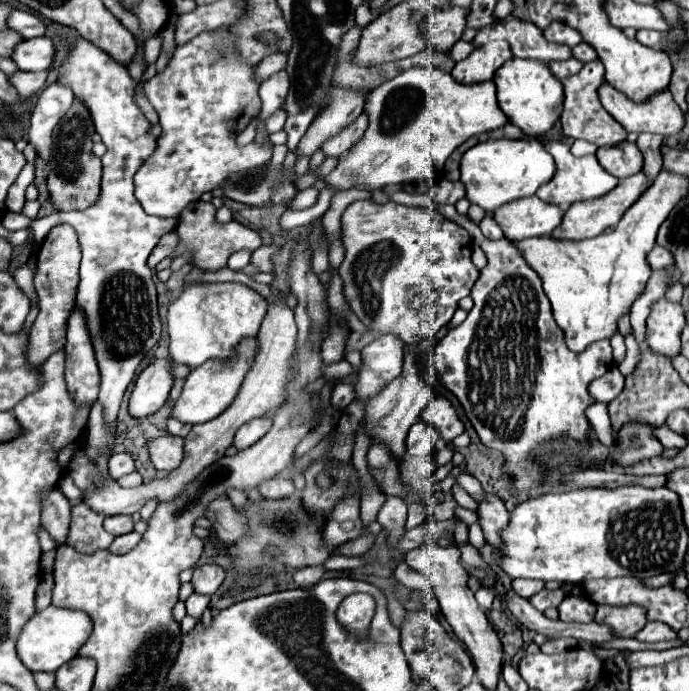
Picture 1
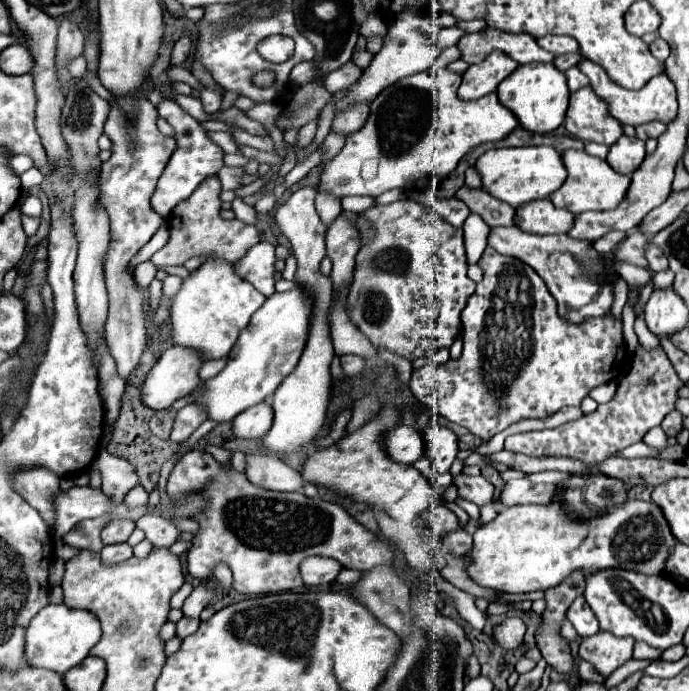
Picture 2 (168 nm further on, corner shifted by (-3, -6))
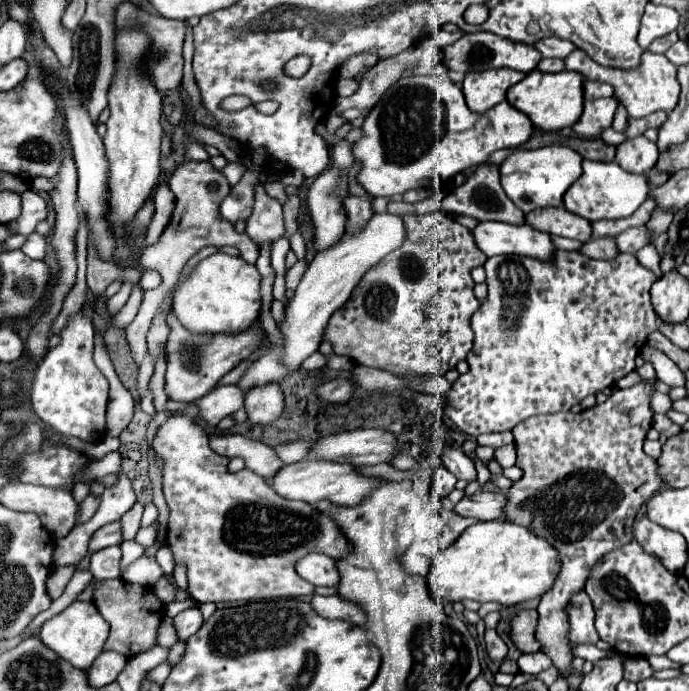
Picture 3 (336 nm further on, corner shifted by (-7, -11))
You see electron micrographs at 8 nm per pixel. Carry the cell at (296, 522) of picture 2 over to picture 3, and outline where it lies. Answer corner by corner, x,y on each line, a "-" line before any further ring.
173,414
159,428
151,446
165,460
163,494
171,510
167,544
173,550
175,564
187,566
187,590
197,602
217,604
311,596
309,592
303,592
303,578
295,572
297,560
311,552
321,552
335,560
341,560
353,552
351,542
331,516
319,512
311,504
281,498
267,482
263,482
259,476
255,476
255,472
247,468
235,474
229,472
229,458
219,456
209,448
205,430
197,422
193,422
193,418

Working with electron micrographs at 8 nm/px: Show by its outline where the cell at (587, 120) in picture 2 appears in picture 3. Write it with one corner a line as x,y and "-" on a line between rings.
599,98
585,102
581,118
573,124
573,130
579,138
599,138
603,130
611,128
613,116
619,102
615,98

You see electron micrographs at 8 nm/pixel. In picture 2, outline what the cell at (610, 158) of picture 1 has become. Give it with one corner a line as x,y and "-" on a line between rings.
623,135
617,143
613,143
607,155
607,163
617,173
623,175
631,175
641,165
643,159
645,159
645,143
641,139
627,137
627,135

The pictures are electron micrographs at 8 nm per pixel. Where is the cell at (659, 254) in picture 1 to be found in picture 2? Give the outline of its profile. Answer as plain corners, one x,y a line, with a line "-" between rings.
637,229
633,231
627,231
625,237
613,247
615,251
615,259
619,261
627,261
627,263
633,263
633,265
639,265
639,267
649,267
647,265
647,259
645,259
645,245
647,245
647,237
637,233

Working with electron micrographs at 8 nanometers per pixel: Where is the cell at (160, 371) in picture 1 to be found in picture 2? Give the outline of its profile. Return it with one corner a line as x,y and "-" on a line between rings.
173,345
151,367
143,385
143,403
155,411
167,409
173,401
187,397
199,383
203,359
187,347

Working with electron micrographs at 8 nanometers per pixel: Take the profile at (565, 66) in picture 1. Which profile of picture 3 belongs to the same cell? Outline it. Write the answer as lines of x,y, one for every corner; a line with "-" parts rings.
585,80
583,82
583,96
585,100
591,100
591,98
603,98
603,96
613,96
613,88
605,82
591,82
591,80

